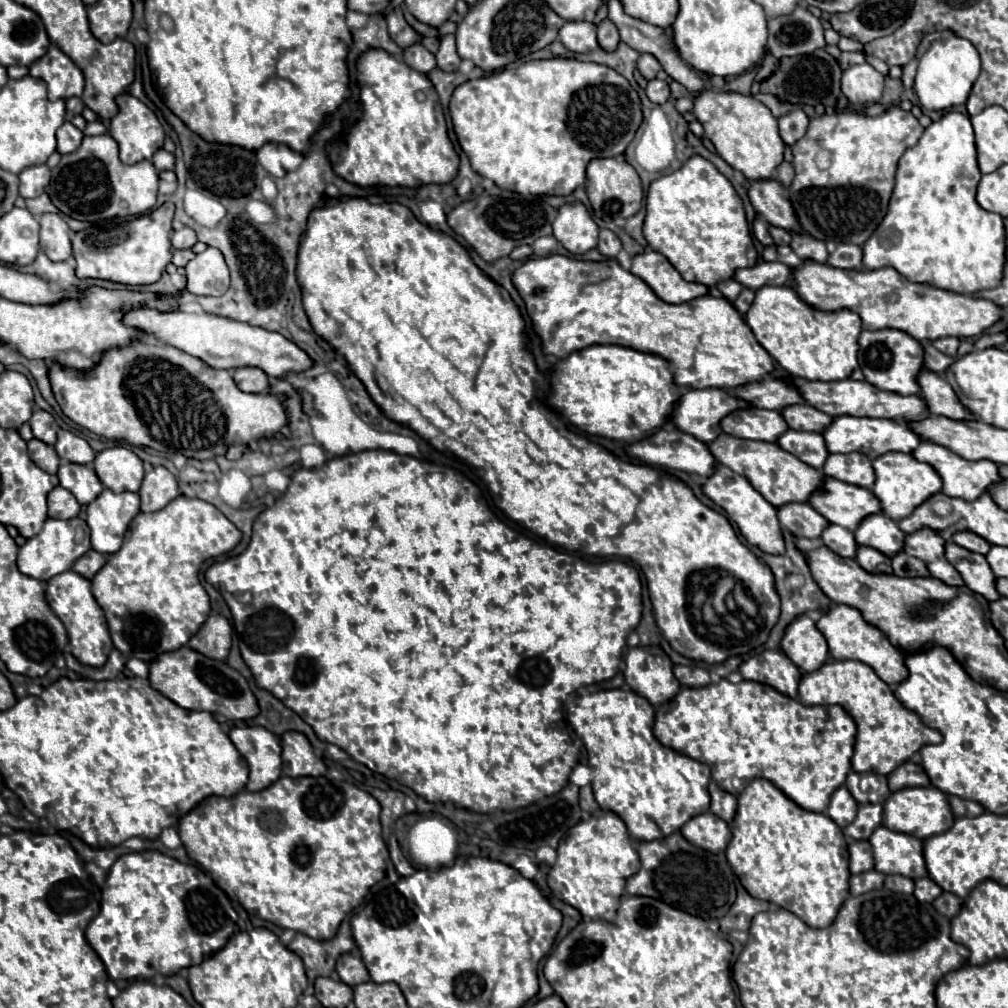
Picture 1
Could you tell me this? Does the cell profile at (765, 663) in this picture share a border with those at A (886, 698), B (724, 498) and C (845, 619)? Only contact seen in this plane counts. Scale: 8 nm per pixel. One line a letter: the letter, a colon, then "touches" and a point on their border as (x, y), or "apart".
A: touches (798, 685)
B: apart
C: apart

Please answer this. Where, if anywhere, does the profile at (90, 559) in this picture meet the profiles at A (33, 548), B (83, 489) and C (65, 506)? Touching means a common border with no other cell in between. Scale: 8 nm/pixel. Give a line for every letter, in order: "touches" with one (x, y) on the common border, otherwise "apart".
A: touches (79, 557)
B: apart
C: apart

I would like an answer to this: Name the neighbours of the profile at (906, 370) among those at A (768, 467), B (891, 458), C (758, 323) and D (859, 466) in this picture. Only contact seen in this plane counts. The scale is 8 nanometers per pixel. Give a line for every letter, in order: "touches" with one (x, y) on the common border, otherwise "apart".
A: apart
B: apart
C: touches (858, 347)
D: apart

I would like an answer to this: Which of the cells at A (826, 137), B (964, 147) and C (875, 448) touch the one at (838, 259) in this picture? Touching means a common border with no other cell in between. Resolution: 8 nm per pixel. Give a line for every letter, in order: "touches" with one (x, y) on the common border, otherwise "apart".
A: touches (850, 243)
B: touches (862, 257)
C: apart

